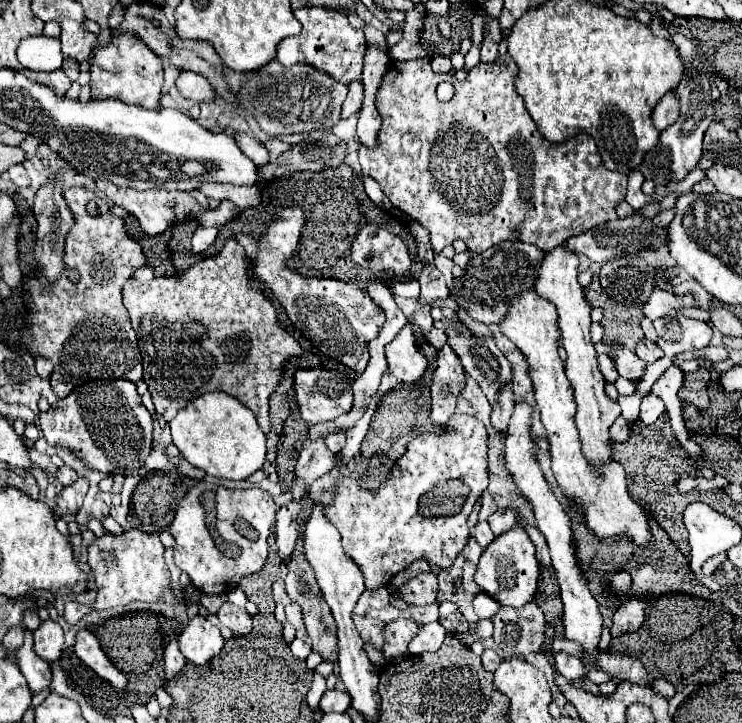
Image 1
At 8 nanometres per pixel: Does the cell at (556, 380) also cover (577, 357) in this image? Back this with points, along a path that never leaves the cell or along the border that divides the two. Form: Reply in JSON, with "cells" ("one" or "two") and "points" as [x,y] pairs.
{"cells":"two","points":[[565,362],[565,373],[574,389],[574,398],[577,404],[575,421],[579,430],[581,447],[585,455]]}

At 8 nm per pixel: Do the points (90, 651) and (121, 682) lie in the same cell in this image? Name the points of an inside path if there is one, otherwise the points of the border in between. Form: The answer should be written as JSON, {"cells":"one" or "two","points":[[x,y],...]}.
{"cells":"one","points":[[101,669]]}

